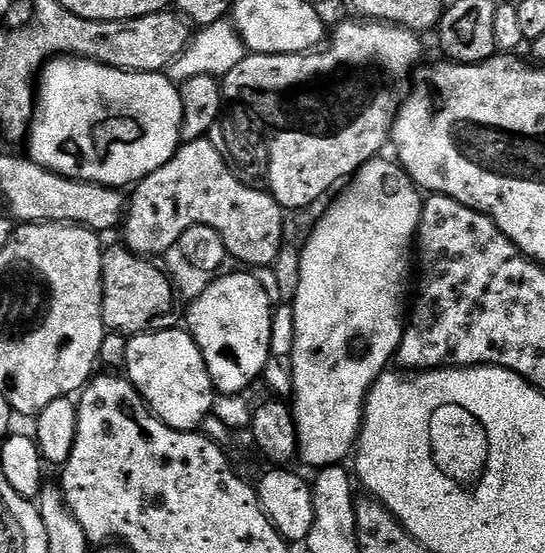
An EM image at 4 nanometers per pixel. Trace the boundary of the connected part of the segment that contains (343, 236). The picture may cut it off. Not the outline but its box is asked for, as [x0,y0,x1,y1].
[292,156,423,468]

